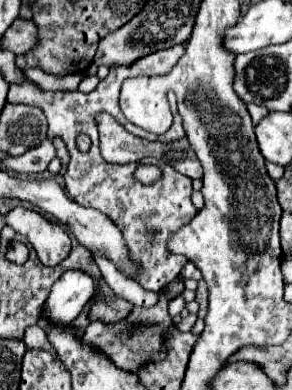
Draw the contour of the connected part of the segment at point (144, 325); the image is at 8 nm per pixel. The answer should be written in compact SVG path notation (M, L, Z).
M177 277L175 281L171 281L161 293L159 293L159 301L157 305L145 309L145 307L133 307L129 311L129 315L117 323L103 323L101 319L95 319L89 323L89 327L85 329L85 343L93 343L95 347L101 347L101 351L105 351L105 355L109 355L109 359L113 359L113 363L117 363L117 367L125 369L125 371L139 371L141 367L153 363L153 361L161 361L165 359L167 351L165 351L165 339L169 329L173 329L173 319L169 315L169 301L175 299L177 295L183 293L183 279Z

